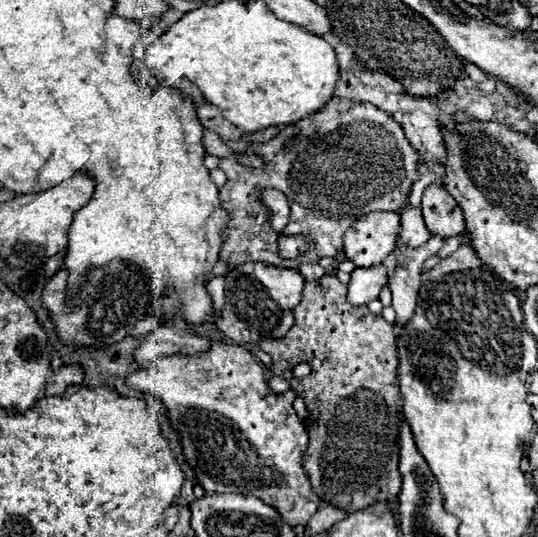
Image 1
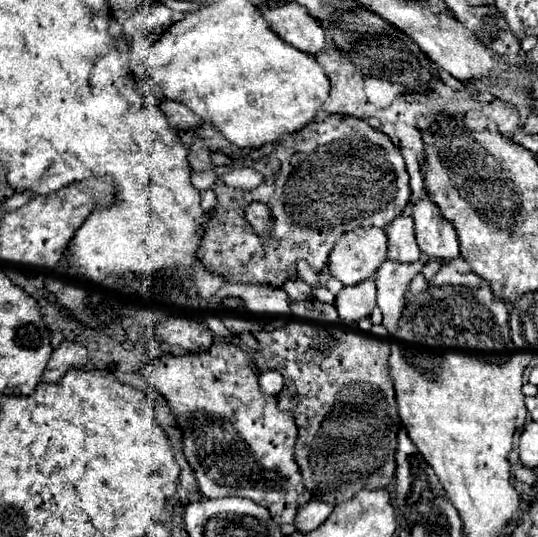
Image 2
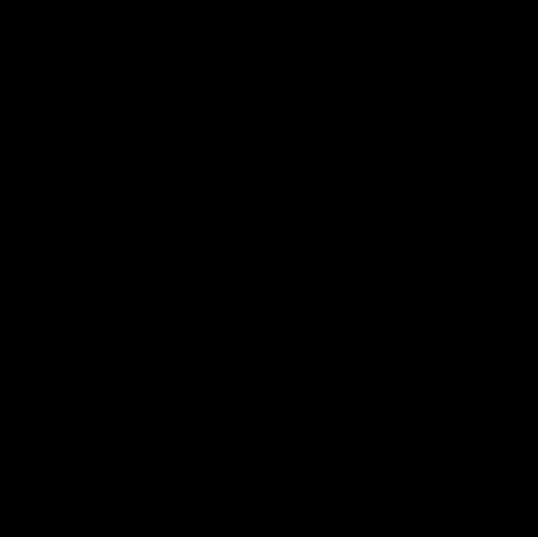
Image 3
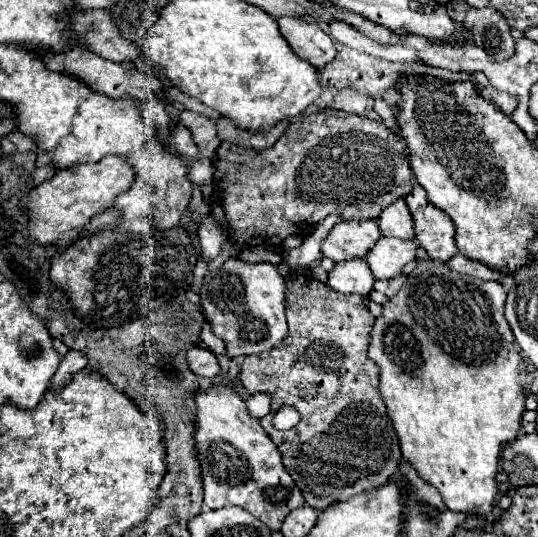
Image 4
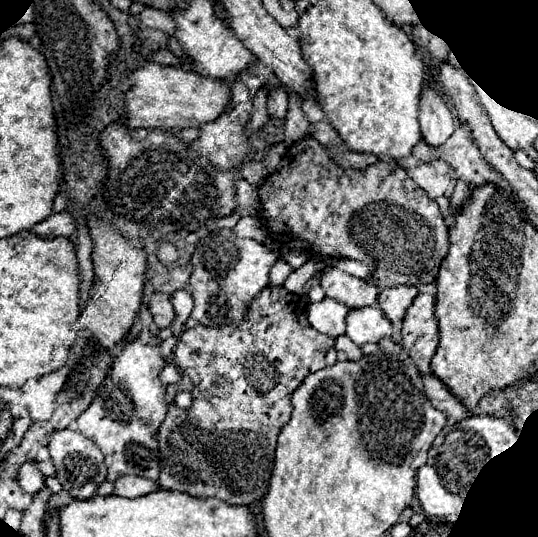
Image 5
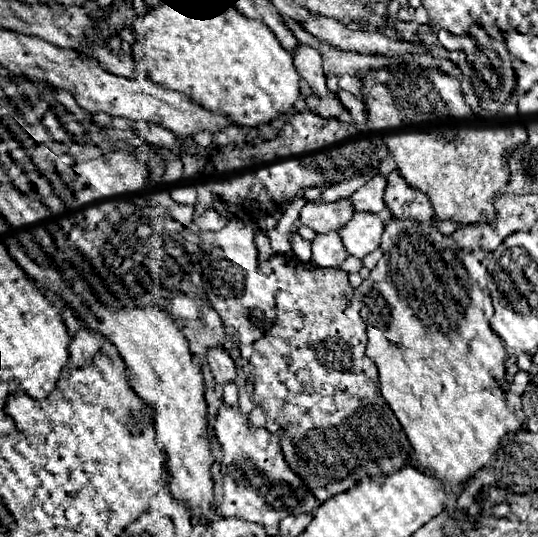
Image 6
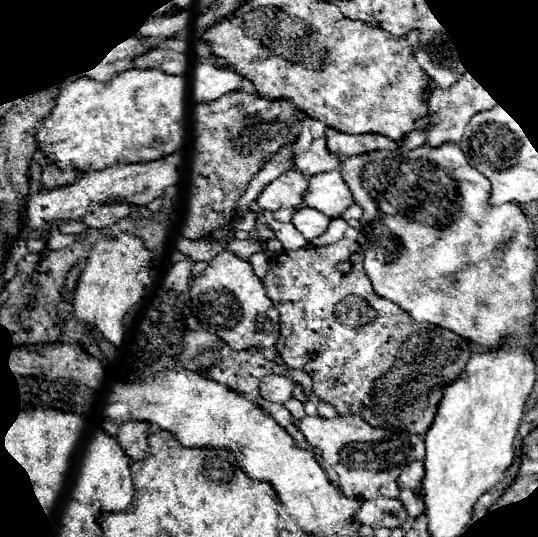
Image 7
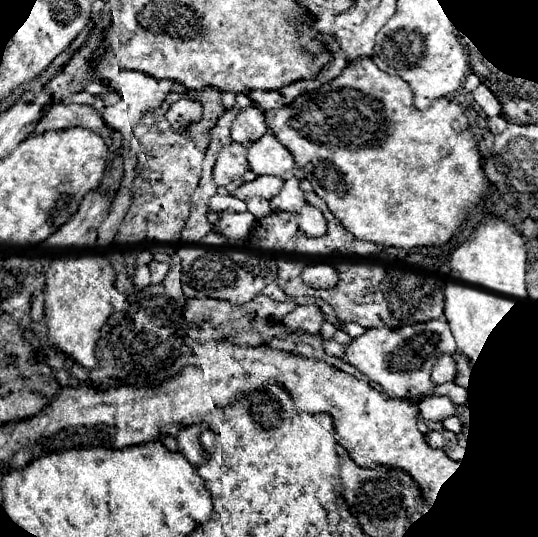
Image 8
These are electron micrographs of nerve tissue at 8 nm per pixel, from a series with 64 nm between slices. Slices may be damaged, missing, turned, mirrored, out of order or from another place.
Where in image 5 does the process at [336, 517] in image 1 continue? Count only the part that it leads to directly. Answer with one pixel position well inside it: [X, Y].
[127, 486]

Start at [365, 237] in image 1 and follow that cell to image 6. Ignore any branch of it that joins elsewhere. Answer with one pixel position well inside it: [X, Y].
[324, 217]

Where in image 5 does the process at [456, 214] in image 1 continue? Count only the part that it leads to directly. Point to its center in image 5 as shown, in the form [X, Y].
[421, 333]

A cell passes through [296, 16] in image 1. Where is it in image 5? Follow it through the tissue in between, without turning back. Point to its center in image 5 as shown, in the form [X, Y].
[437, 125]

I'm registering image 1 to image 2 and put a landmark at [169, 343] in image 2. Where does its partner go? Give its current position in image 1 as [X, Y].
[172, 354]

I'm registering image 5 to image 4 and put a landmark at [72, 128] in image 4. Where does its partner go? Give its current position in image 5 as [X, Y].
[196, 38]

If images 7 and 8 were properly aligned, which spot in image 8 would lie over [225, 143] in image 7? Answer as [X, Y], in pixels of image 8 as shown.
[170, 140]

